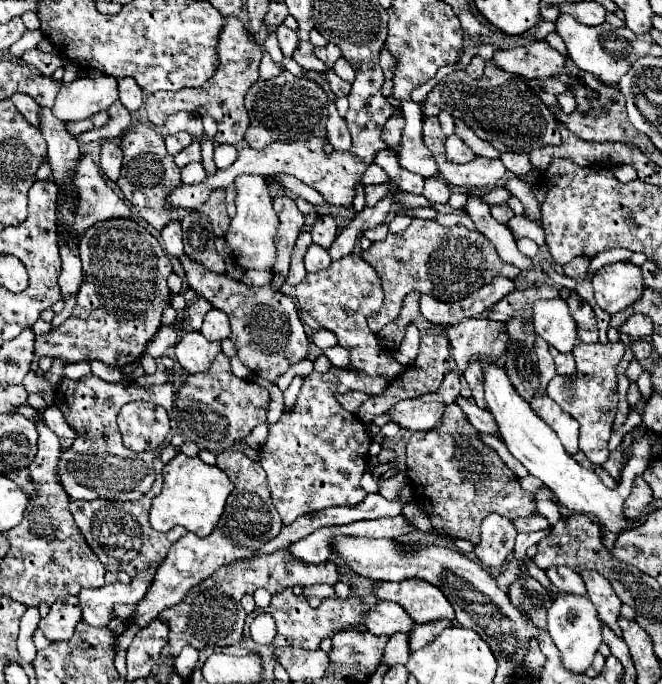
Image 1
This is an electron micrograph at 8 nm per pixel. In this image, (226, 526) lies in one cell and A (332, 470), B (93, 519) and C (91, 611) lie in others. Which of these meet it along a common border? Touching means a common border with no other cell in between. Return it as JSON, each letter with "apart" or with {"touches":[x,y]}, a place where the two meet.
{"A":{"touches":[270,493]},"B":{"touches":[172,545]},"C":{"touches":[150,583]}}

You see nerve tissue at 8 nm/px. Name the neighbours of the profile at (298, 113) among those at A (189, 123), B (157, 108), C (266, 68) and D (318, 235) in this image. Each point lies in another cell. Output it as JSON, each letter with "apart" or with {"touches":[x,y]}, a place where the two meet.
{"A":"apart","B":{"touches":[246,109]},"C":{"touches":[272,77]},"D":"apart"}

